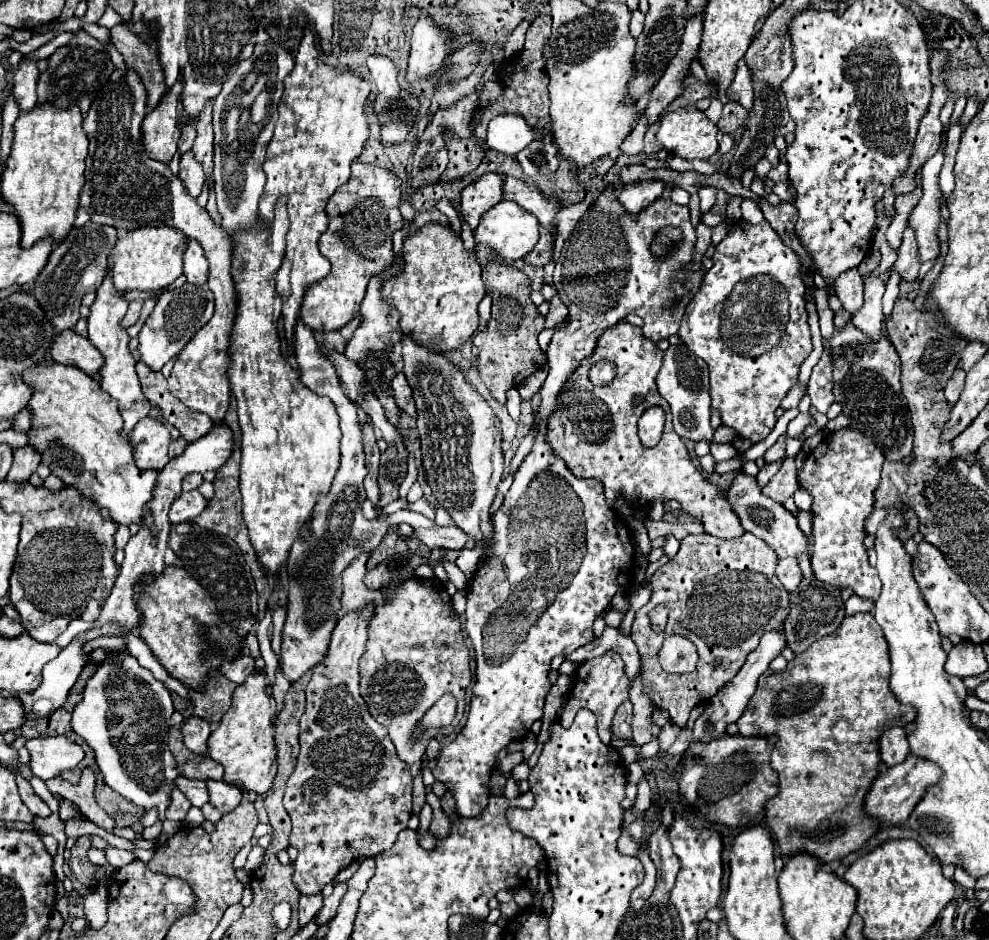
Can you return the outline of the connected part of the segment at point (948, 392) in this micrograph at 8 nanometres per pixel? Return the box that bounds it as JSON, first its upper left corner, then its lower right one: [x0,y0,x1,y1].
[945,369,965,407]

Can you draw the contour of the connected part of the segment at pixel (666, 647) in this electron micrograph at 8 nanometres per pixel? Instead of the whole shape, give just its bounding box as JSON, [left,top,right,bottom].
[657,635,697,673]

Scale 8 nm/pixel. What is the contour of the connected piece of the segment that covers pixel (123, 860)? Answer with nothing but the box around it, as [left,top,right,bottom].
[105,847,135,867]

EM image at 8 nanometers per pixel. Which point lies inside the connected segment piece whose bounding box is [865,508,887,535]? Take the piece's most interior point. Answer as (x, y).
(871, 525)

